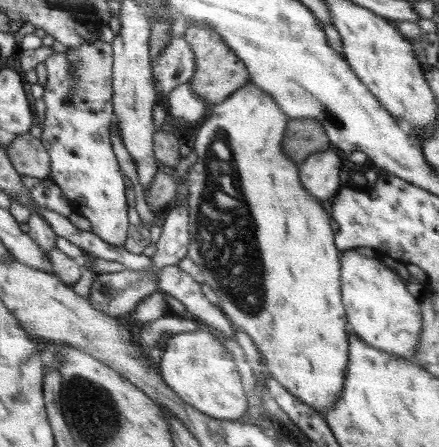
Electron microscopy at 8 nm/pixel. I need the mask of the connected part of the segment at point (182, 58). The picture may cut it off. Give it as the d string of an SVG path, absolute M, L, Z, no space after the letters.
M184 37L173 38L152 61L152 68L160 92L169 94L176 86L189 82L192 78L196 70L194 53Z

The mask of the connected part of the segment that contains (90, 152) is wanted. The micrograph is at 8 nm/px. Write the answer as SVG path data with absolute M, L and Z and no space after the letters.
M87 40L81 46L69 47L64 53L53 53L46 60L47 82L43 99L46 105L42 136L40 142L50 156L50 174L48 178L60 187L62 195L68 199L73 212L90 221L91 231L104 242L114 246L124 246L128 234L128 203L126 201L126 184L118 168L116 156L110 144L110 124L112 124L112 103L114 92L112 86L112 47L97 40Z

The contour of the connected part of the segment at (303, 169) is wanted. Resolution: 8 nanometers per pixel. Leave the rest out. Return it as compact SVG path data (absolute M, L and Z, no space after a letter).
M332 146L328 151L316 153L308 157L299 166L299 178L304 184L304 189L320 201L320 204L333 202L332 196L338 192L340 186L340 156L336 154L338 148Z

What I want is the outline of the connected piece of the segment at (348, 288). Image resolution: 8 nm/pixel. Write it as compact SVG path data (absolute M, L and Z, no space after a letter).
M355 248L344 250L344 257L340 263L343 271L343 303L347 307L348 324L352 325L354 334L374 348L415 361L415 352L417 352L417 346L421 340L421 328L423 328L423 316L420 316L418 300L406 290L406 281L400 275L382 266L382 262L376 262L374 258L366 258L353 249Z

